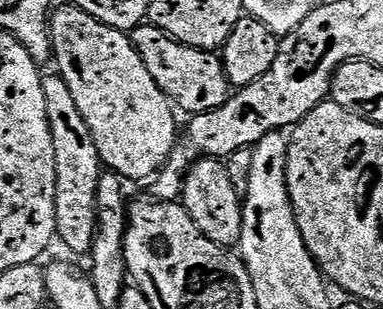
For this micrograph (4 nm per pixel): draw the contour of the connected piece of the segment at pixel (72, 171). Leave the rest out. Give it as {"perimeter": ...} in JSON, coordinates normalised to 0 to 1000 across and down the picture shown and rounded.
{"perimeter":[[[149,239],[112,243],[115,330],[125,395],[136,421],[136,472],[146,485],[146,754],[149,773],[183,816],[214,828],[245,796],[245,748],[256,738],[251,706],[251,602],[261,589],[272,534],[251,485],[240,421],[219,395],[219,369],[198,346],[198,317],[178,291],[178,265]]]}

